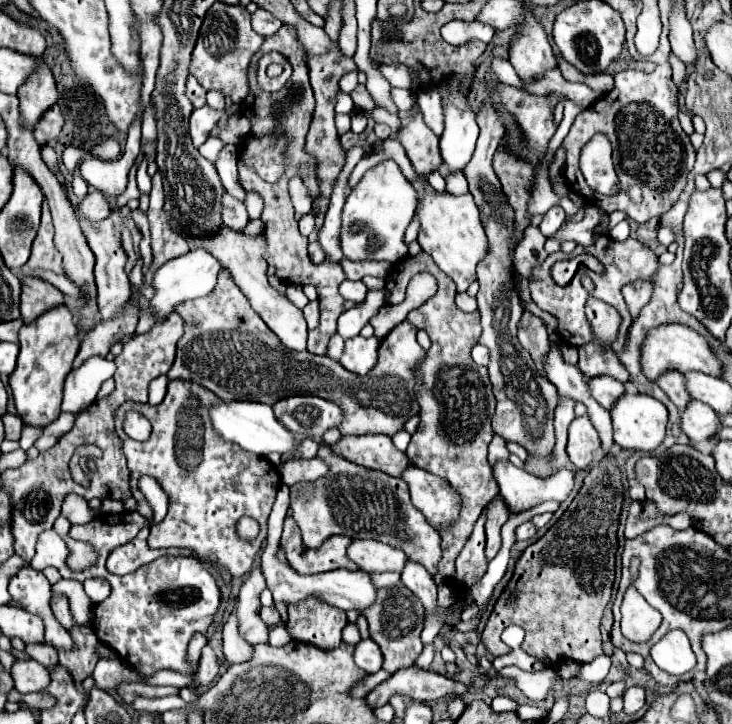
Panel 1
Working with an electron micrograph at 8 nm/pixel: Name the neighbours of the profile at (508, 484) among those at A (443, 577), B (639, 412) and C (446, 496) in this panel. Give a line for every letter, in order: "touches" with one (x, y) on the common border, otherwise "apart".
A: touches (495, 481)
B: apart
C: apart

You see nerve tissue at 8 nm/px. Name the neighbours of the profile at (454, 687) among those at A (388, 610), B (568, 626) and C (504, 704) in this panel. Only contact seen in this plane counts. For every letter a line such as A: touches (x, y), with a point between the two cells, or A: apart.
A: touches (403, 667)
B: apart
C: apart

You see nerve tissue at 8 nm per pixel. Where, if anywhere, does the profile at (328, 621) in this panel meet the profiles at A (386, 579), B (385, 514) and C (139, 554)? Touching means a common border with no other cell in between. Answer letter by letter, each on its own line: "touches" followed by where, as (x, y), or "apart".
A: apart
B: apart
C: apart

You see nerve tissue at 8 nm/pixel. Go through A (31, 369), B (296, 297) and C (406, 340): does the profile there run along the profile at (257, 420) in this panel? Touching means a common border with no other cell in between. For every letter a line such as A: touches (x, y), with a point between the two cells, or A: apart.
A: apart
B: apart
C: touches (247, 400)

